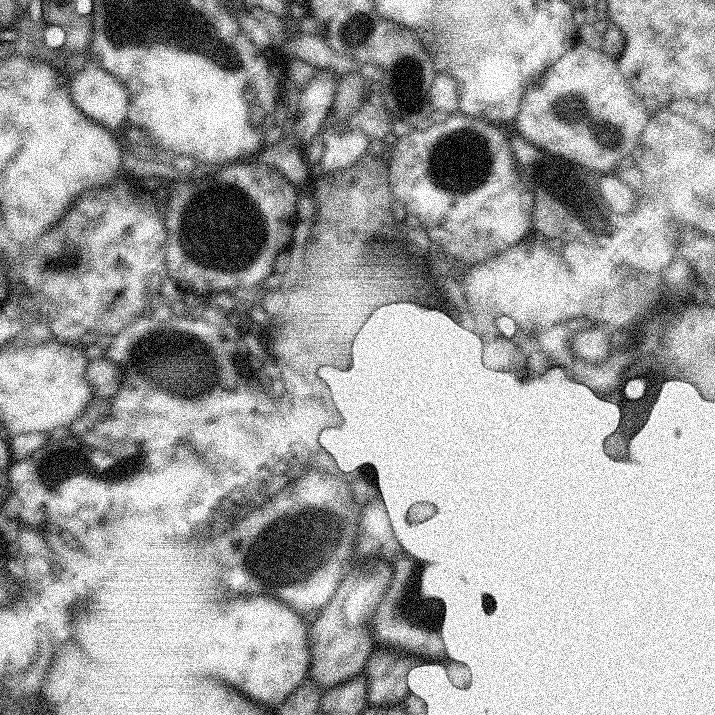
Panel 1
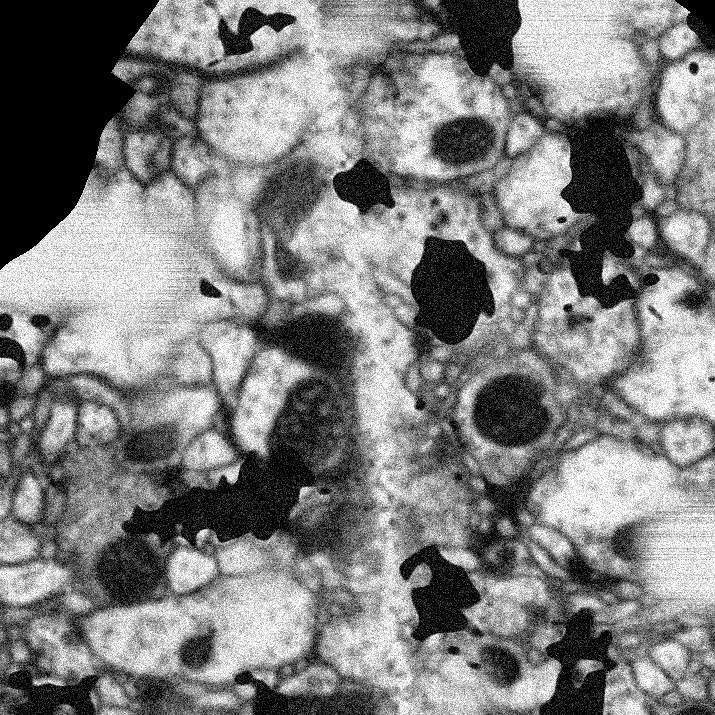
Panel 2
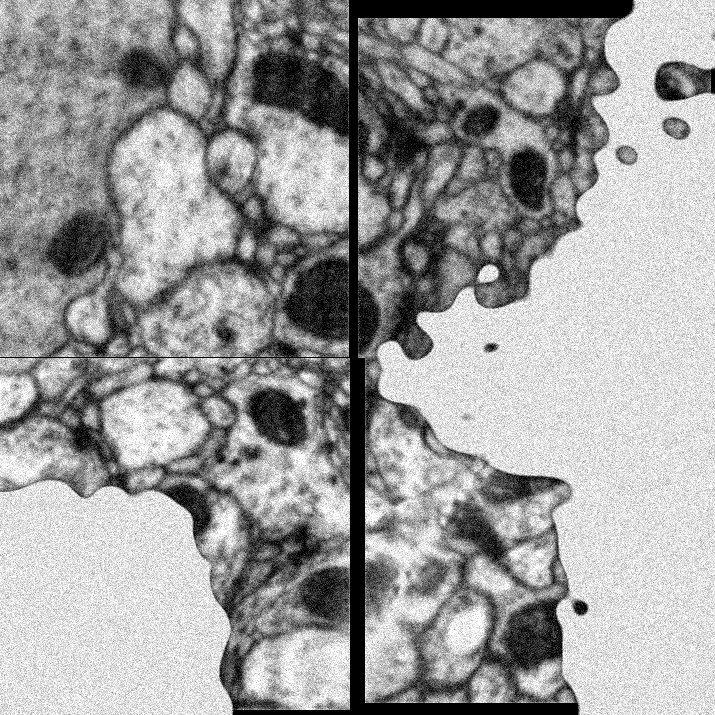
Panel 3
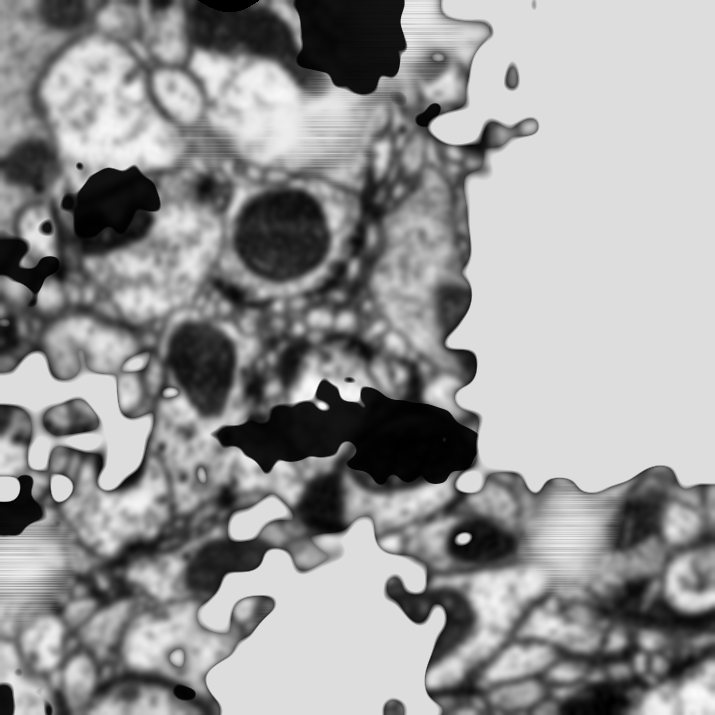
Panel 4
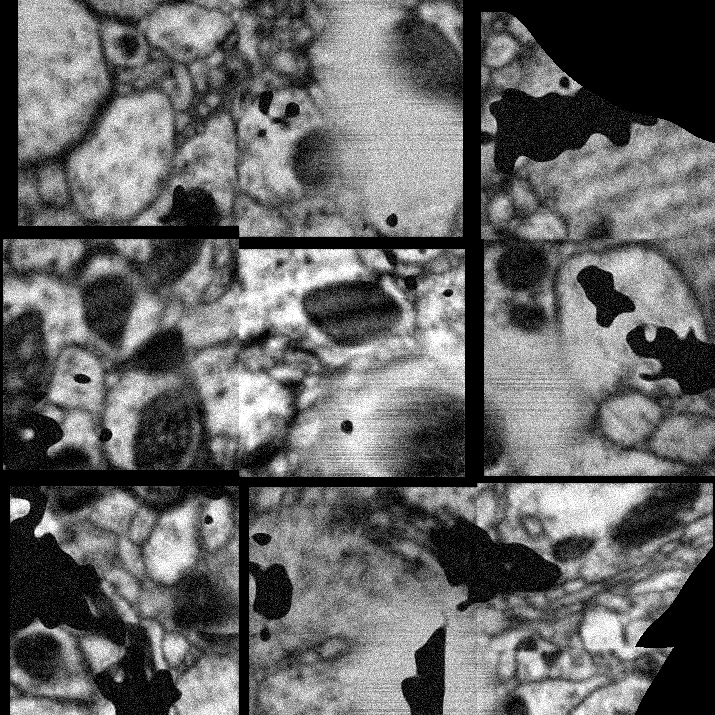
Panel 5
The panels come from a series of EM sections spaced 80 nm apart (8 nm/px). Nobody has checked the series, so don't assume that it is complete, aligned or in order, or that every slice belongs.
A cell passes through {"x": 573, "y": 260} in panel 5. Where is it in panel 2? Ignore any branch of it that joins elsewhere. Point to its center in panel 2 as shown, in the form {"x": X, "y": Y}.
{"x": 689, "y": 366}

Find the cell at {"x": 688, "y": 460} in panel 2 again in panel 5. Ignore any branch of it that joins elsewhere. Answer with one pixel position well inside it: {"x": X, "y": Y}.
{"x": 630, "y": 419}

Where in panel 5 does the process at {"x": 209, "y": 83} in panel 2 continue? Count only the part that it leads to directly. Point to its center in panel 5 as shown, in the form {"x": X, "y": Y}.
{"x": 128, "y": 159}

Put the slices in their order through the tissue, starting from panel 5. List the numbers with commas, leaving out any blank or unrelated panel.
5, 4, 1, 3, 2

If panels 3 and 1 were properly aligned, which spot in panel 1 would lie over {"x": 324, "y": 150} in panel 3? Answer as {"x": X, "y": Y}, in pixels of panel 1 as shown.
{"x": 202, "y": 83}

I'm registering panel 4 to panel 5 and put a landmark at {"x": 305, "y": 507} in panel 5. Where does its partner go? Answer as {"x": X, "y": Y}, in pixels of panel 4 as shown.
{"x": 379, "y": 307}

